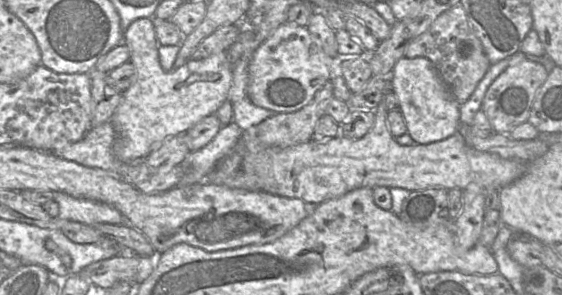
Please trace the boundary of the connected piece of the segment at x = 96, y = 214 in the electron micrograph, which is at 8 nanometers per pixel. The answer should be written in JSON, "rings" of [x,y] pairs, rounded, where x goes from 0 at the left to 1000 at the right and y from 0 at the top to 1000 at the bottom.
{"rings":[[[94,651],[94,675],[105,698],[105,746],[139,753],[155,766],[222,756],[217,725],[192,692],[132,671],[110,651]]]}

